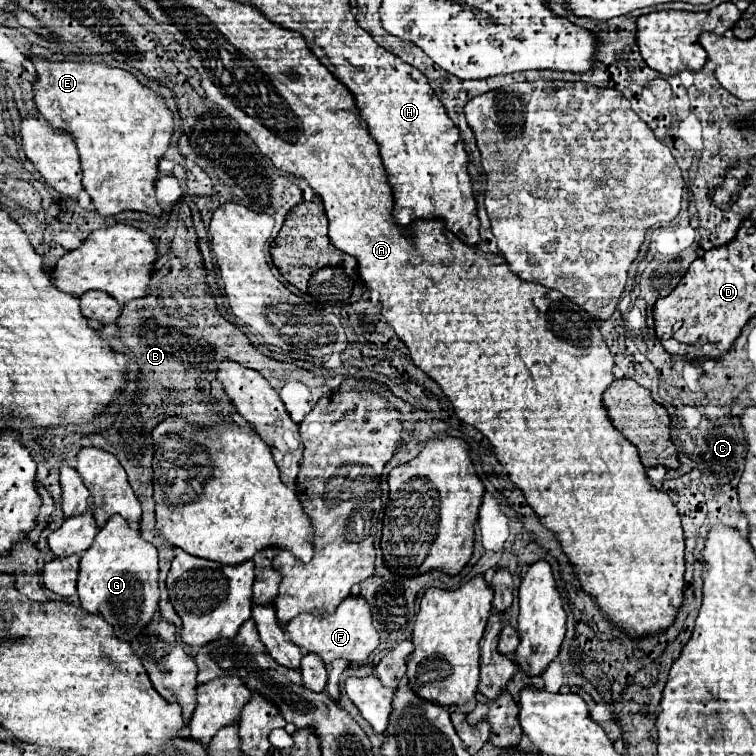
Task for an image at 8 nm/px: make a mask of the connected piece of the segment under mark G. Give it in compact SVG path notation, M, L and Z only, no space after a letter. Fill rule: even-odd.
M112 516L108 524L96 534L92 546L82 554L78 574L78 596L80 606L102 616L114 626L114 634L132 644L142 630L152 622L158 610L158 554L156 548L142 540L140 532L134 530L122 516Z

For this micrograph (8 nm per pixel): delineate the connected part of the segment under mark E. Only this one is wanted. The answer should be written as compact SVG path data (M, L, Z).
M34 58L34 66L38 70L34 102L54 130L64 130L74 138L84 172L82 184L90 194L98 214L116 216L124 210L136 210L150 216L162 216L162 208L156 202L154 180L158 176L158 160L166 152L174 130L174 118L164 100L158 98L150 88L144 88L130 72L120 68L86 62L48 62L42 58Z

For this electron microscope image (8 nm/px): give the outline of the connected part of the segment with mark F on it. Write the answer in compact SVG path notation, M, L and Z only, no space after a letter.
M350 596L336 608L334 614L320 616L320 614L300 614L286 626L288 638L300 646L304 652L312 652L322 658L326 668L338 658L344 658L350 666L362 666L370 652L376 650L380 644L378 632L372 626L372 612L368 602L360 596Z

